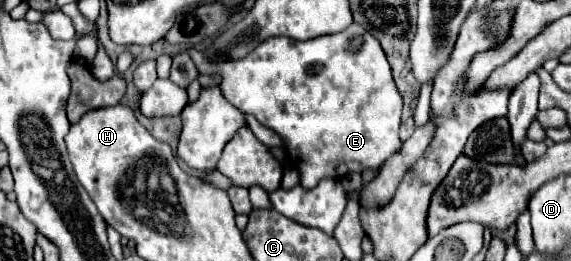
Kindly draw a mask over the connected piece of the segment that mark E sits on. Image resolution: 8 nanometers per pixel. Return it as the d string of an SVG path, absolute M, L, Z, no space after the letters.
M351 24L349 28L345 28L339 34L327 34L327 36L319 36L319 38L305 40L305 42L287 40L285 36L277 36L277 38L271 38L271 40L265 40L263 44L259 44L259 48L255 48L255 52L251 52L251 56L247 56L243 60L235 60L235 62L210 62L204 58L200 51L189 44L188 47L184 47L178 53L170 54L170 56L173 58L175 55L185 51L188 52L200 73L219 73L223 76L223 82L221 82L219 88L223 92L223 98L231 106L235 106L241 112L253 114L263 126L275 130L283 138L285 150L287 150L291 162L297 166L297 170L301 174L301 186L305 186L305 188L315 188L315 184L319 184L319 180L323 180L323 178L341 178L341 176L345 176L349 172L363 172L367 168L379 168L401 146L399 122L401 122L403 98L401 98L401 94L399 94L399 90L395 86L395 80L391 76L391 66L389 66L389 62L385 58L385 52L383 52L379 40L373 38L365 28L359 28L359 24Z

